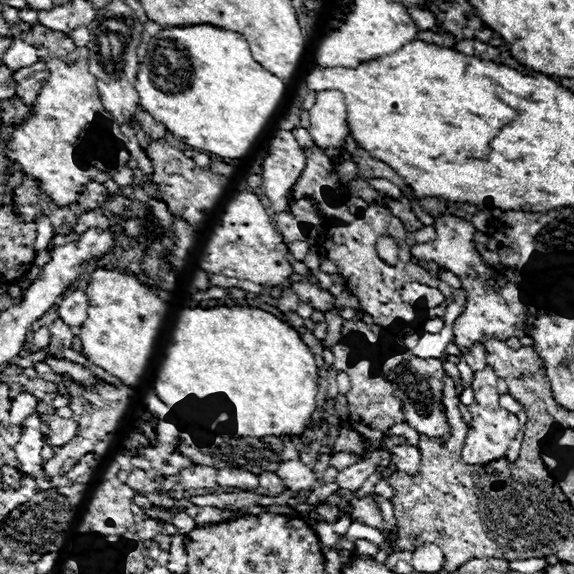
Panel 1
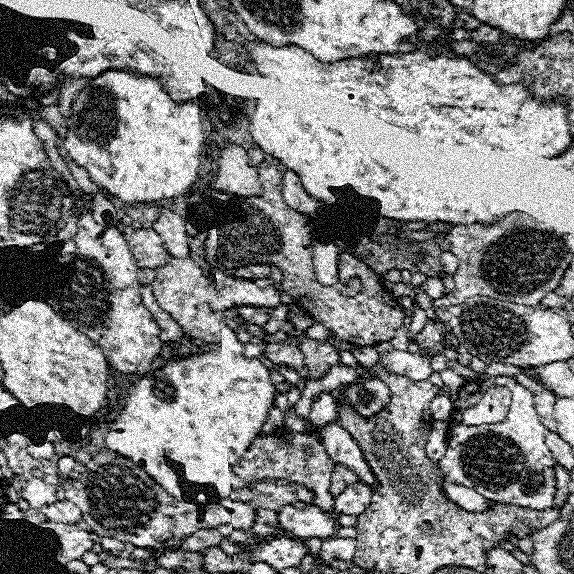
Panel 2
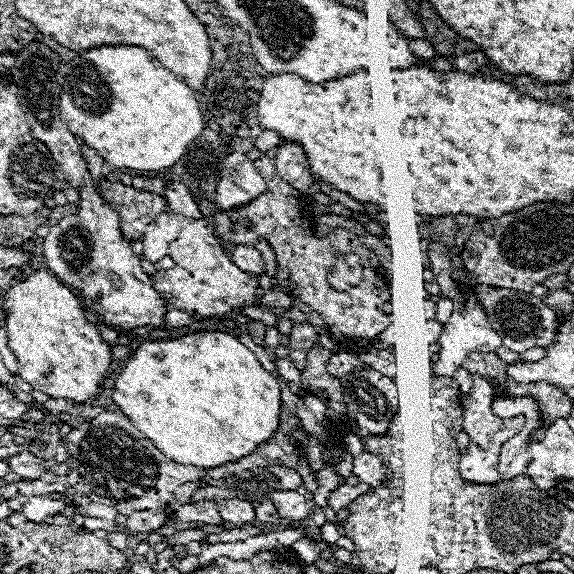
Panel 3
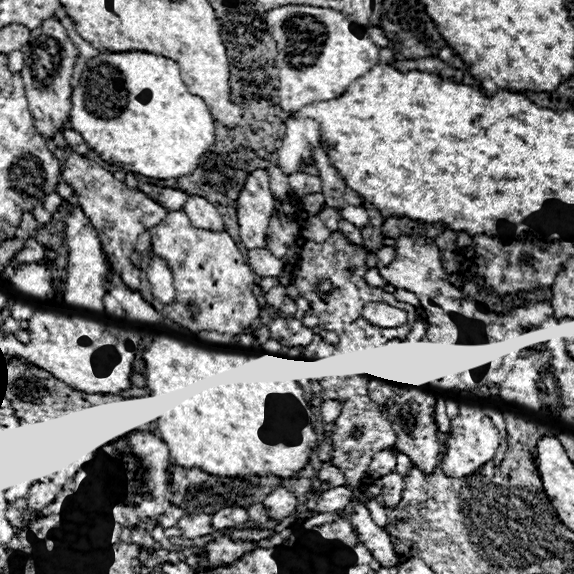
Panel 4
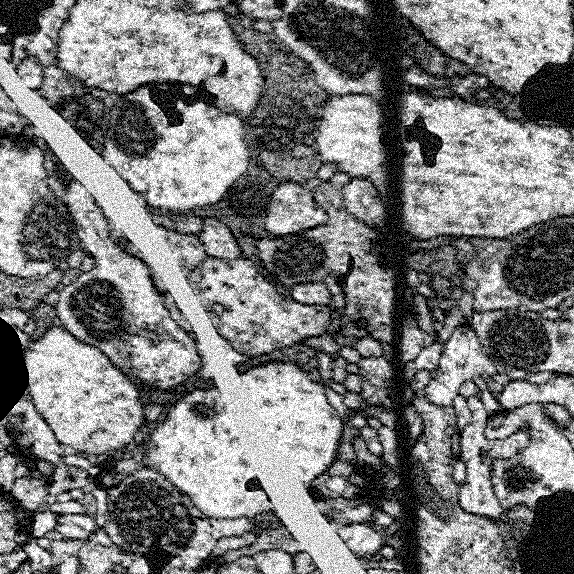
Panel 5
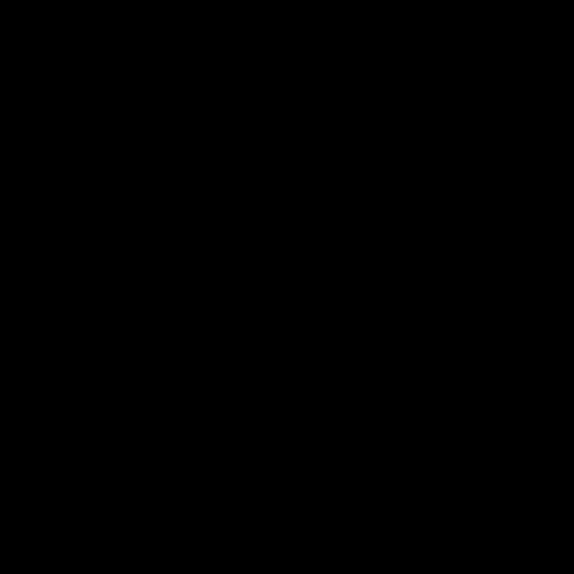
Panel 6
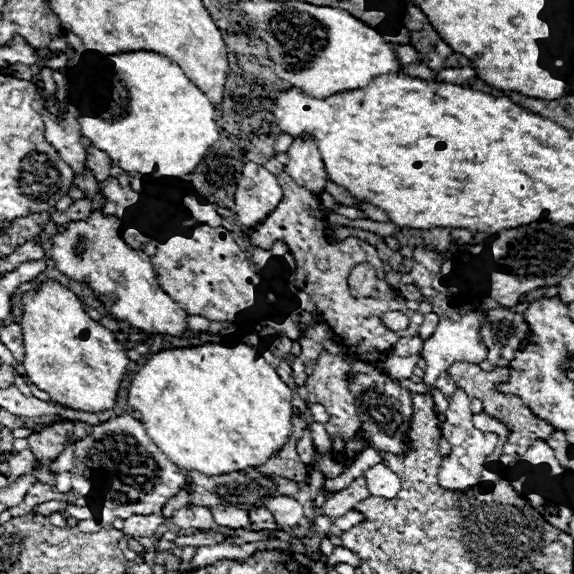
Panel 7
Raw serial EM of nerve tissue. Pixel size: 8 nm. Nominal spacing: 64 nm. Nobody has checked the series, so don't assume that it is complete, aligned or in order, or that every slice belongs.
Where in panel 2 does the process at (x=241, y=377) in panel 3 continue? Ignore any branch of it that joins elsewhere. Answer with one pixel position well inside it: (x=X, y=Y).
(x=194, y=427)

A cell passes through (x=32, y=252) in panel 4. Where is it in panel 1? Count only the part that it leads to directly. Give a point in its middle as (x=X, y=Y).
(x=97, y=219)

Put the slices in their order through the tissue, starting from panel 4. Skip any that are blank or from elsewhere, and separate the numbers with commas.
4, 1, 7, 3, 5, 2

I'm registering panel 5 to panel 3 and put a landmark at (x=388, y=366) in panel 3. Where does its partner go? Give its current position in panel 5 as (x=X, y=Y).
(x=418, y=395)

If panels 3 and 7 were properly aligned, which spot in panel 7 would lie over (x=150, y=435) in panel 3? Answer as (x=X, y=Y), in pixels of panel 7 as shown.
(x=158, y=439)

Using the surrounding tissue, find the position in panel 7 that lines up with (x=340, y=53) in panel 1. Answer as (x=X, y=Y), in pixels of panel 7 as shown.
(x=316, y=89)

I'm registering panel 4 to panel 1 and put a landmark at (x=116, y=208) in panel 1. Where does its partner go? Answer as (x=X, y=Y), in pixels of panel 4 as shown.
(x=44, y=236)

